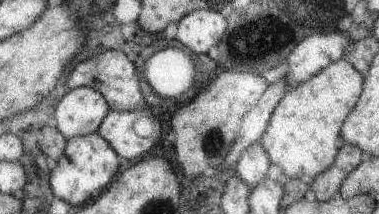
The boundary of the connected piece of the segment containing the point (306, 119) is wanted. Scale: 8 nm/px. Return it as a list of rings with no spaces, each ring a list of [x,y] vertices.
[[[341,58],[326,64],[322,70],[318,70],[308,78],[300,82],[298,86],[288,89],[278,104],[272,110],[266,128],[262,131],[258,144],[266,152],[269,164],[277,166],[284,176],[288,178],[300,178],[300,176],[314,176],[324,172],[332,162],[334,156],[338,154],[338,148],[342,146],[342,140],[338,136],[340,126],[350,109],[356,104],[363,76],[360,76],[350,64],[346,64]]]

